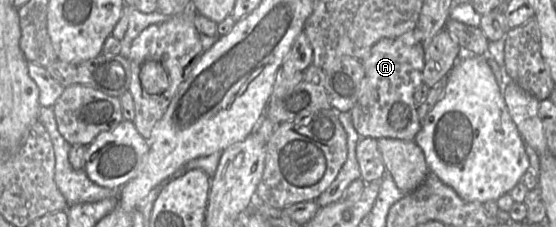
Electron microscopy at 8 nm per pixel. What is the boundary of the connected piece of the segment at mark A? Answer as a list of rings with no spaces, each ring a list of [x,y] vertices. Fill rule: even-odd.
[[[415,27],[398,37],[382,38],[361,62],[365,77],[359,98],[350,110],[355,130],[361,137],[414,140],[421,128],[414,93],[423,84],[422,32]]]

